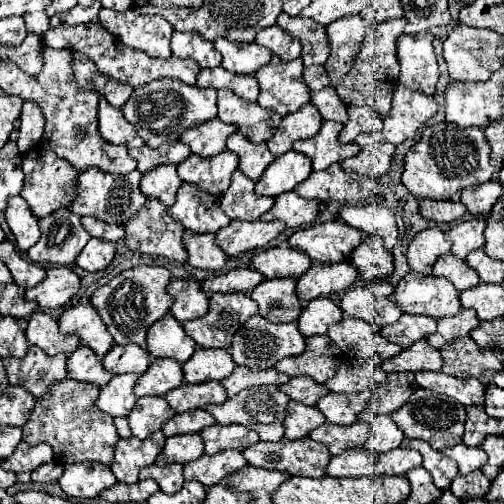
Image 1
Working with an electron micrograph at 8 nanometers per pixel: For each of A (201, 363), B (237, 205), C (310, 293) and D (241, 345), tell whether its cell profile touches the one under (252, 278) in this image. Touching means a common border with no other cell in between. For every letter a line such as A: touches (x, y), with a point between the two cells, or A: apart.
A: apart
B: apart
C: apart
D: apart

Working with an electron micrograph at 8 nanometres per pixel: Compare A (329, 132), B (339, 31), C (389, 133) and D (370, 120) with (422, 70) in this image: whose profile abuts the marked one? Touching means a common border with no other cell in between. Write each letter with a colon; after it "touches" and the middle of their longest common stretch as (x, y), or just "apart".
A: apart
B: apart
C: touches (415, 90)
D: apart

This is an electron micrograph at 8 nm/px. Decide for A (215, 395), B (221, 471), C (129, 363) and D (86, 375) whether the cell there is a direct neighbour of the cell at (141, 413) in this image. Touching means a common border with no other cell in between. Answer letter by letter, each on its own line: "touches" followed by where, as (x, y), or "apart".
A: touches (169, 404)
B: apart
C: apart
D: apart

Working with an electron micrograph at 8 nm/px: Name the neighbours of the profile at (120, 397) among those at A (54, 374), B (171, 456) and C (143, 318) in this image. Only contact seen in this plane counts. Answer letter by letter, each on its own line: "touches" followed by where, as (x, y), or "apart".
A: apart
B: apart
C: apart

